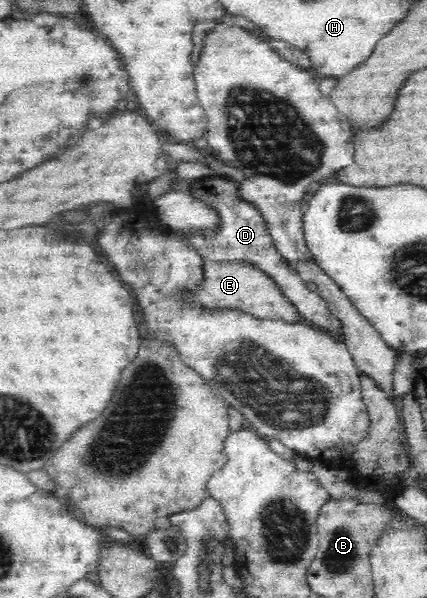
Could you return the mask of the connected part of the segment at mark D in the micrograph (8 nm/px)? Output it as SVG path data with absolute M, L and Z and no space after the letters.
M222 175L204 177L204 179L192 184L191 187L194 194L211 202L222 216L220 231L214 239L204 239L200 235L184 235L188 242L194 244L194 248L200 256L205 260L212 259L214 261L248 260L276 280L284 295L296 306L298 312L306 317L309 324L316 325L317 328L326 331L340 331L340 329L343 329L342 322L334 316L324 298L316 290L308 289L306 282L277 252L272 238L269 236L266 222L253 205L240 199L237 192L238 187L235 187Z

